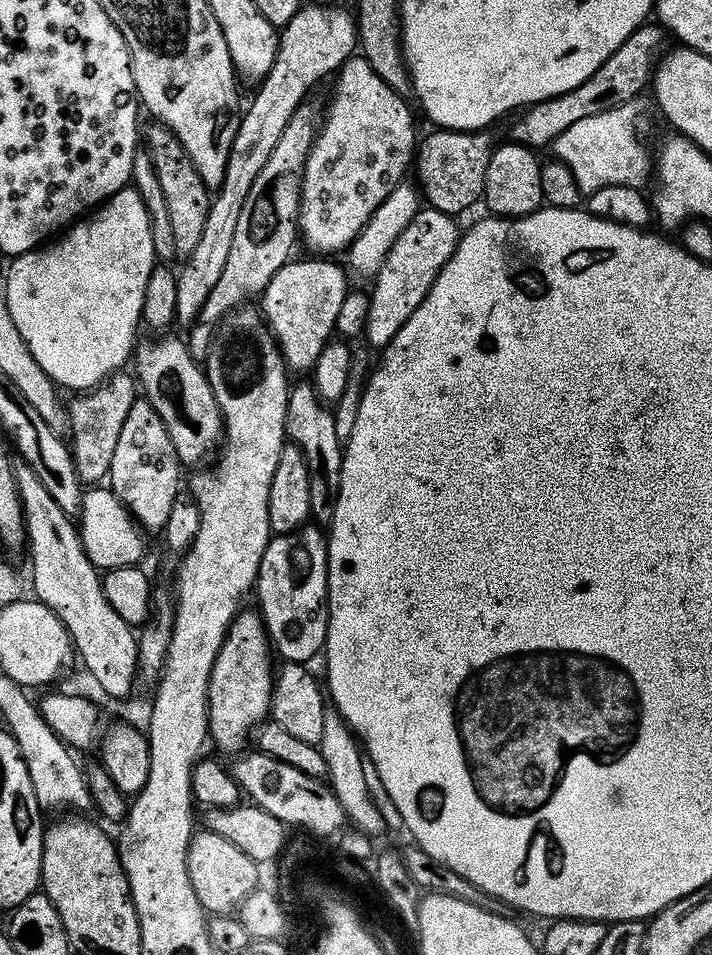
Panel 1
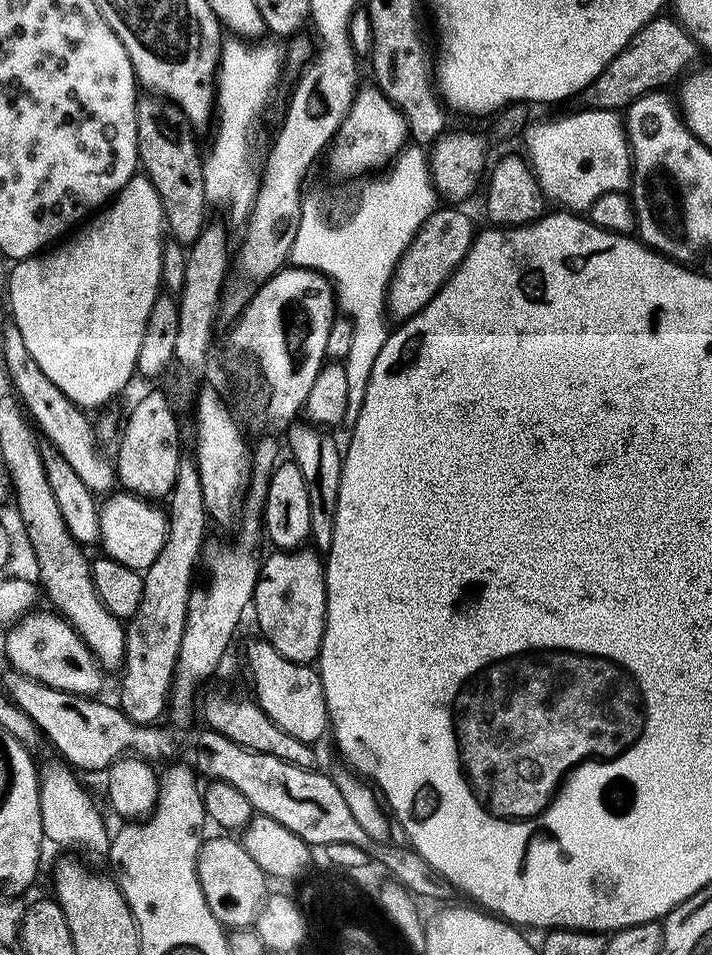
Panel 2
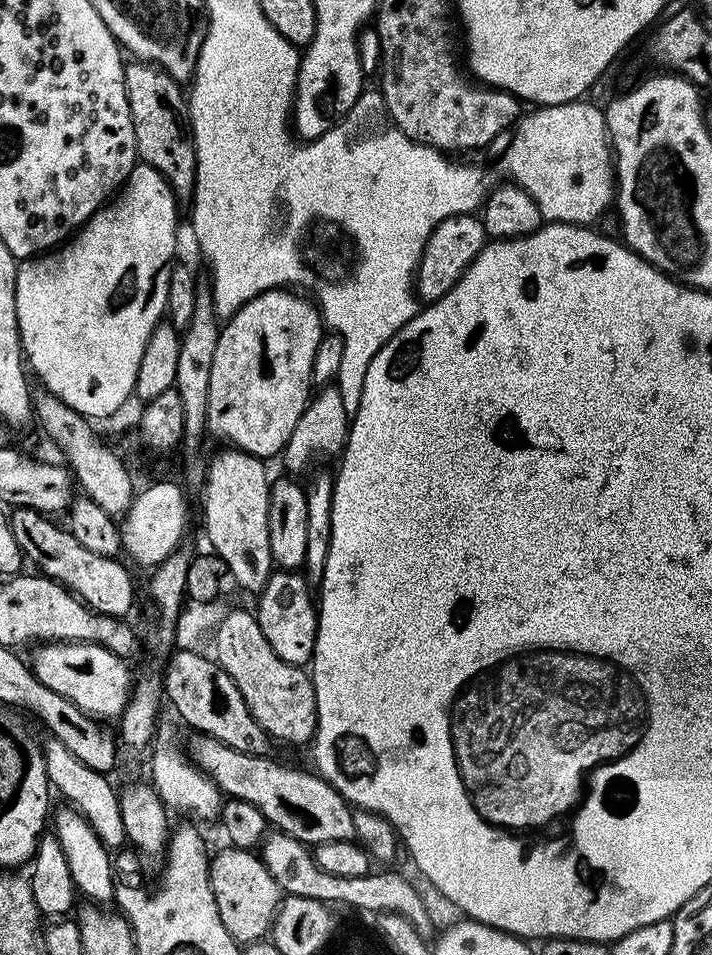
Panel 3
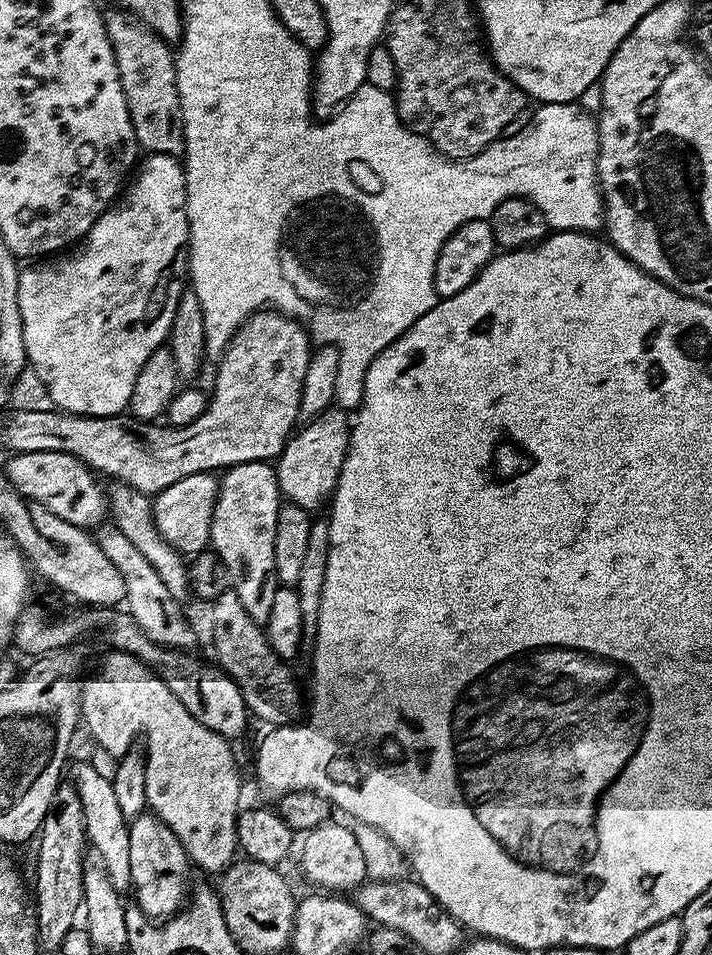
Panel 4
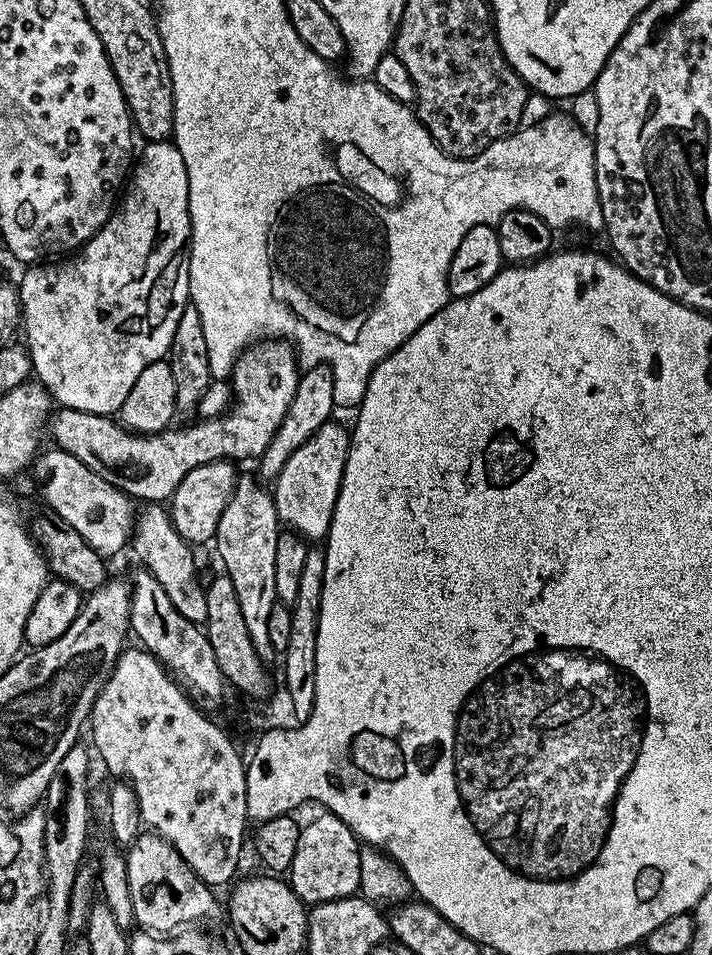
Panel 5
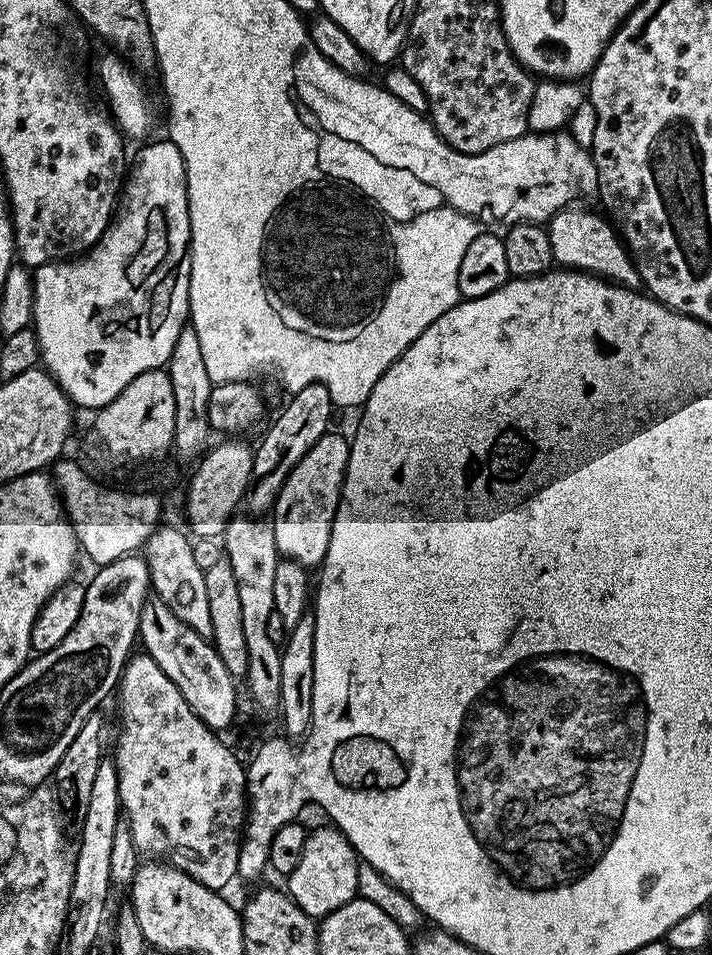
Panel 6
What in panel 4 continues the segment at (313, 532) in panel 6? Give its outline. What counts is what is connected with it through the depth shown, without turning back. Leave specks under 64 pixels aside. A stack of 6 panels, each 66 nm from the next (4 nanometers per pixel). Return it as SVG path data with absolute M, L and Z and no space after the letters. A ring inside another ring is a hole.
M340 406L327 408L305 424L308 425L304 429L301 427L289 436L288 443L274 461L274 467L281 497L287 503L296 504L312 514L315 513L315 508L320 508L323 504L325 507L326 501L335 493L342 462L346 458L352 437L352 424L349 413Z

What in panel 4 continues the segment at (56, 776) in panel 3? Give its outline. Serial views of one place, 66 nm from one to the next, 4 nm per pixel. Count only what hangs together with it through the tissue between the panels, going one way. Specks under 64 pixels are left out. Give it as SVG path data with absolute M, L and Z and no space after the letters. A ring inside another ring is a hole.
M80 760L72 768L70 783L75 786L78 798L82 802L84 815L84 835L87 843L100 855L99 867L103 869L114 890L119 894L126 893L132 888L130 878L130 830L129 821L124 819L121 807L118 806L114 786L107 775L103 776L98 769L86 761Z

